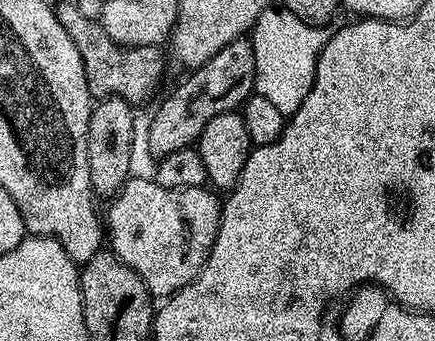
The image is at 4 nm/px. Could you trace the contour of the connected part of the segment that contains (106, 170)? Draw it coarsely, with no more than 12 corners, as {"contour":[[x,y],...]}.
{"contour":[[108,96],[90,109],[88,174],[99,197],[131,179],[134,112]]}

